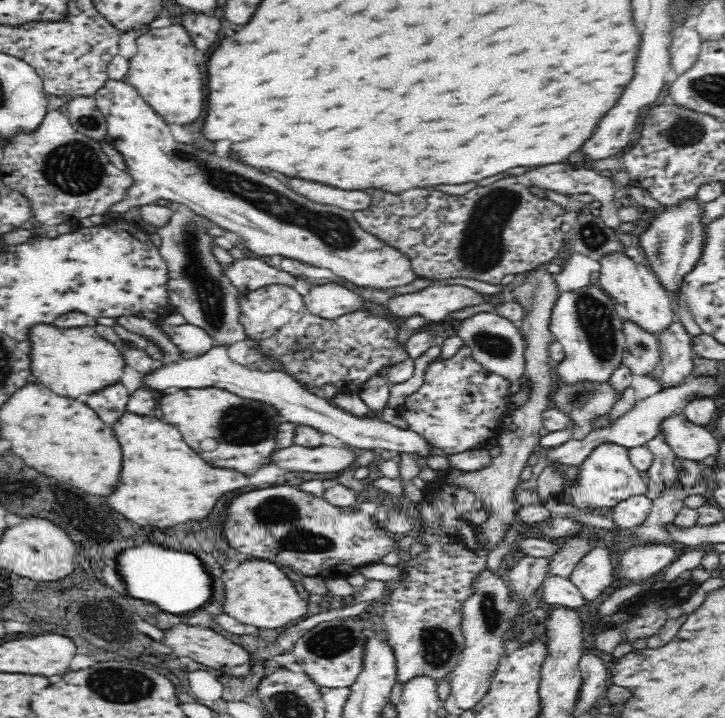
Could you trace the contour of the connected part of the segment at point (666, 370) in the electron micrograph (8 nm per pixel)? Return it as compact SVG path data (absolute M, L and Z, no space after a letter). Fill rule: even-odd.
M678 318L657 335L661 360L659 372L664 388L688 376L693 369L691 335Z

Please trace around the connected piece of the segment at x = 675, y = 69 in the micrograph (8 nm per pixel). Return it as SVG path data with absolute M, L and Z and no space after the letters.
M678 28L674 30L670 48L671 79L678 78L687 72L700 54L700 35L694 28Z

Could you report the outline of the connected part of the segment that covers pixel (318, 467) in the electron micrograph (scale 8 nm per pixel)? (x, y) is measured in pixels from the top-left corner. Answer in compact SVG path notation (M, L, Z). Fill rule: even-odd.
M292 443L274 449L269 463L287 472L332 473L343 470L354 460L354 452L346 449L326 447L306 448Z

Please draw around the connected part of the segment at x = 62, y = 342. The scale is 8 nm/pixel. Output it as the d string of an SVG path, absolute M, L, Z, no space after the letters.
M34 324L28 328L30 372L50 390L73 399L115 383L125 368L122 349L102 338L95 327L60 328L52 324Z

